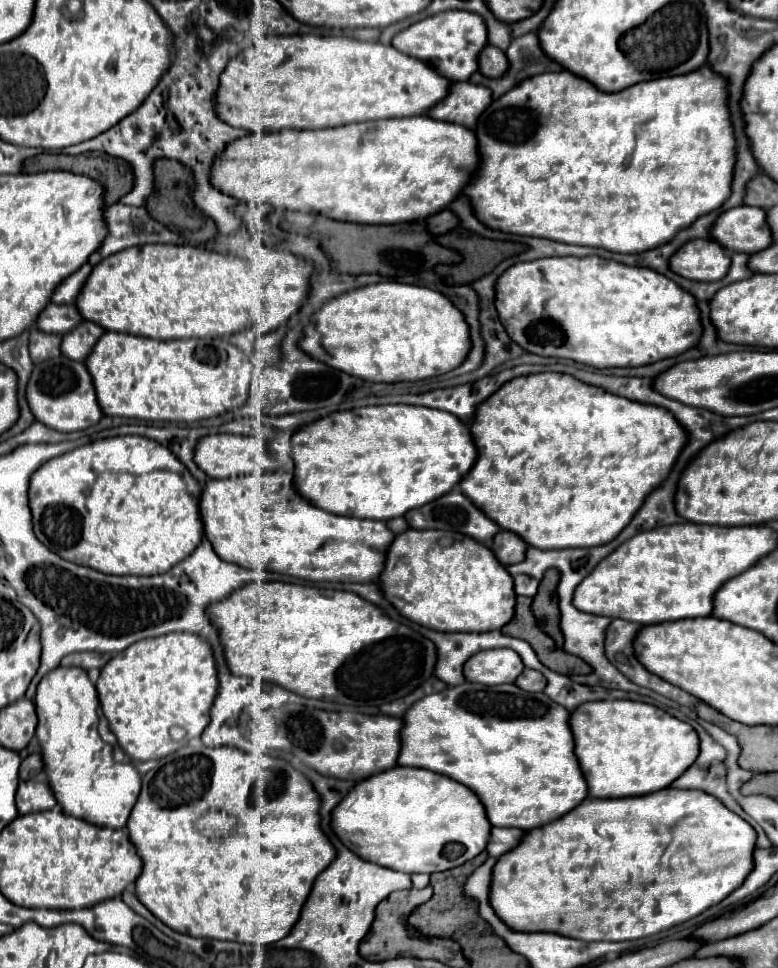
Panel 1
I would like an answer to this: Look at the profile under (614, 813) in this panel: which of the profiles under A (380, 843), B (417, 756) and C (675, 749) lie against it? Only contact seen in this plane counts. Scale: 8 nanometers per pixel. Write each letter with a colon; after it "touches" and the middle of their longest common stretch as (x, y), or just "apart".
A: touches (489, 839)
B: touches (545, 823)
C: touches (628, 796)

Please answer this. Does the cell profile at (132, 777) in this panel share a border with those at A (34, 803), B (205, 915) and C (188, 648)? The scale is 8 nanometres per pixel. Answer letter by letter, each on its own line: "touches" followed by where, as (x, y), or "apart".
A: touches (51, 789)
B: touches (135, 801)
C: touches (97, 697)

